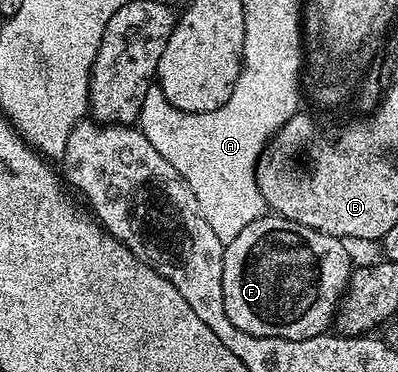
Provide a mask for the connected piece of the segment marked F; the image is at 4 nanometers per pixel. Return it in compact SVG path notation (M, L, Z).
M264 213L223 249L221 289L229 321L253 337L301 341L324 334L351 281L353 262L347 247L342 239Z

